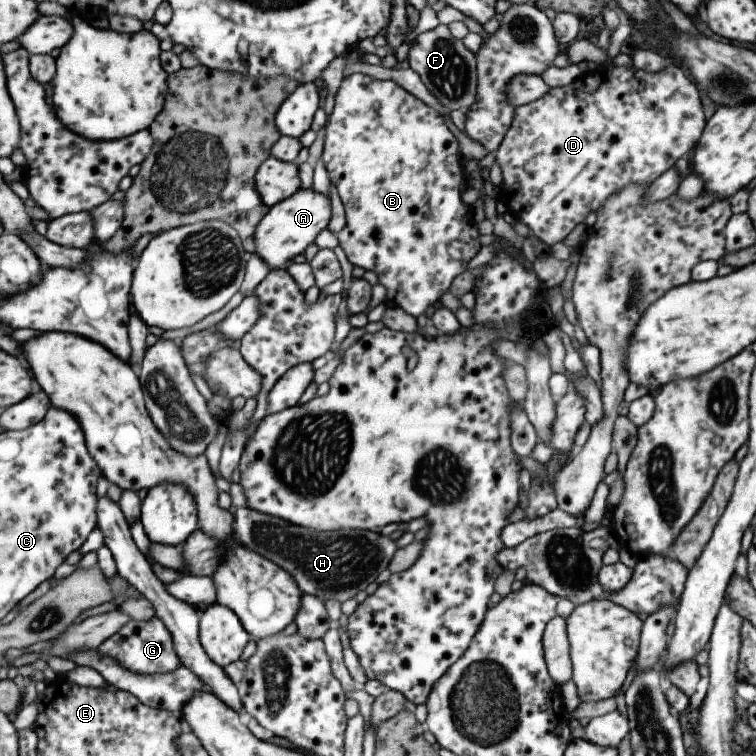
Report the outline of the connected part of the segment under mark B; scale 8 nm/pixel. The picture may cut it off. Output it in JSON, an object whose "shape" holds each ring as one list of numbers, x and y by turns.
{"shape":[[352,74,342,79,340,88,331,99,325,127,326,137,321,158,331,183,338,190,338,196,341,198,346,214,346,226,337,234,339,245,353,266,361,266,364,270,371,270,378,276,379,284,386,288,386,304,400,307,417,319,418,316,425,314,424,312,430,306,440,304,441,296,449,291,452,280,467,270,470,260,481,248,478,242,478,236,481,233,471,217,471,208,462,200,462,192,467,186,467,176,461,164,458,141,446,125,444,117,433,107,427,106,414,94,406,92,405,88,398,86,392,80,375,79,364,74]]}

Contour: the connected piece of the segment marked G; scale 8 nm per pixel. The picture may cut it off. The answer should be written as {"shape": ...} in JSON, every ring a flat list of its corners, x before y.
{"shape":[[156,616,147,621,131,620,114,636,100,644,98,654,114,658,122,668,139,675,162,675,174,672,181,665,170,632,166,630,164,622]]}

